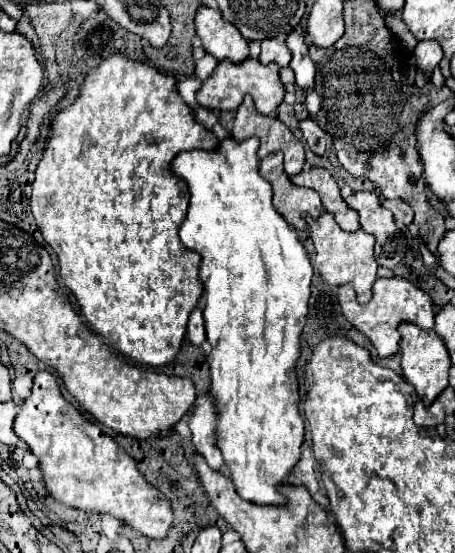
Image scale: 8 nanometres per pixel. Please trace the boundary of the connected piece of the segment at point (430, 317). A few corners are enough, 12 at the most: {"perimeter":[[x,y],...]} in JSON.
{"perimeter":[[379,277],[373,299],[357,303],[339,287],[345,319],[379,357],[399,353],[399,323],[427,331],[433,299],[411,281]]}

